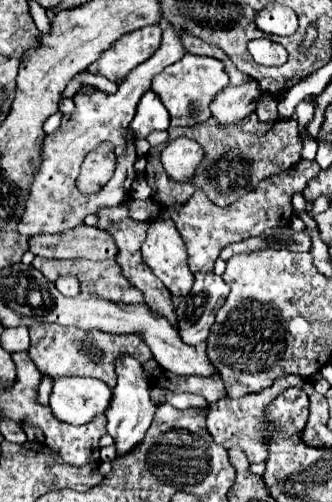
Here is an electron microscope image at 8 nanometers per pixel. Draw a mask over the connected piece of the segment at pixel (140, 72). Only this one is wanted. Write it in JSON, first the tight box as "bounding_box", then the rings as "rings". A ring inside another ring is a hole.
{"bounding_box":[17,24,185,236],"rings":[[[167,24],[163,28],[163,42],[159,50],[145,60],[143,64],[135,66],[125,80],[117,84],[115,94],[105,94],[105,92],[77,92],[73,96],[75,110],[71,116],[65,116],[61,120],[61,126],[43,138],[43,148],[41,148],[41,164],[37,172],[33,174],[33,182],[27,194],[27,202],[23,208],[23,216],[19,222],[17,232],[25,236],[35,236],[35,234],[55,234],[63,232],[67,228],[75,228],[77,224],[83,222],[87,214],[93,214],[95,210],[103,206],[115,206],[127,200],[131,192],[131,184],[137,176],[133,164],[137,160],[135,154],[135,136],[131,132],[131,120],[135,116],[135,108],[141,100],[141,96],[151,88],[151,80],[155,74],[165,70],[165,66],[175,64],[185,56],[183,42],[179,40],[177,30]],[[101,142],[111,142],[115,146],[117,154],[117,170],[115,176],[99,190],[89,194],[79,192],[77,188],[77,176],[79,176],[79,166],[83,162],[83,156],[87,156],[93,148],[97,148]]]}

